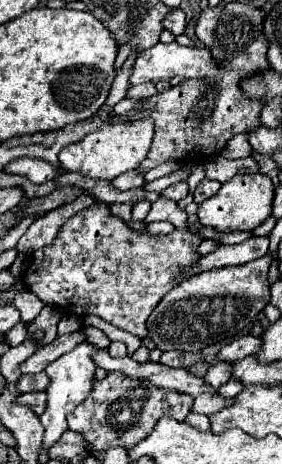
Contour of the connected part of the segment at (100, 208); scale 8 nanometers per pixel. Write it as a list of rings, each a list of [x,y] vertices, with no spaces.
[[[97,202],[91,208],[85,208],[77,212],[73,218],[69,218],[57,238],[53,240],[51,246],[45,250],[37,250],[31,254],[31,262],[25,270],[23,282],[27,288],[31,286],[31,292],[43,302],[43,304],[53,304],[59,308],[65,308],[69,314],[75,316],[87,316],[95,314],[103,318],[105,322],[127,330],[139,338],[147,334],[145,320],[157,306],[157,302],[177,284],[187,280],[193,270],[193,266],[199,262],[197,248],[201,244],[201,236],[191,234],[187,230],[173,230],[171,234],[161,236],[151,236],[147,230],[137,232],[131,230],[121,218],[113,218],[107,210],[109,206],[103,202]]]

